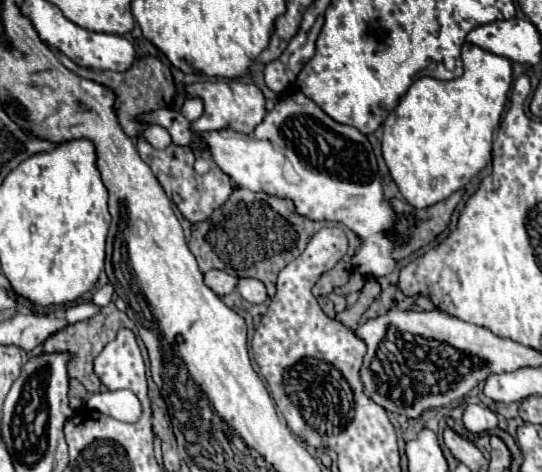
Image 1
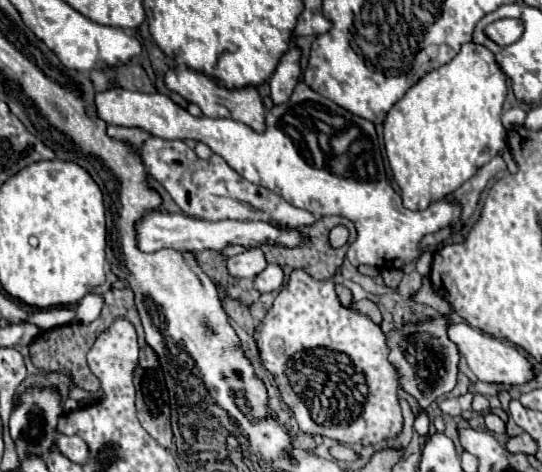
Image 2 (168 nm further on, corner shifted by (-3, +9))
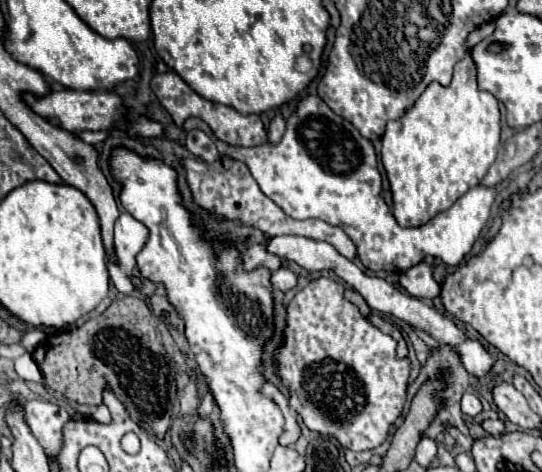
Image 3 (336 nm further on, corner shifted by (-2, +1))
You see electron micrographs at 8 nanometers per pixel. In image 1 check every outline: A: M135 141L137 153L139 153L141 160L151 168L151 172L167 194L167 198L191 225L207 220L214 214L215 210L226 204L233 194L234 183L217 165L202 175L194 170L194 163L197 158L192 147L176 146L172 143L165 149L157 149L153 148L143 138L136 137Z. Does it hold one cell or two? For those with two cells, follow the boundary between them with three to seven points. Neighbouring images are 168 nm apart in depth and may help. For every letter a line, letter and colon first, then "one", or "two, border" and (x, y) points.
A: one

